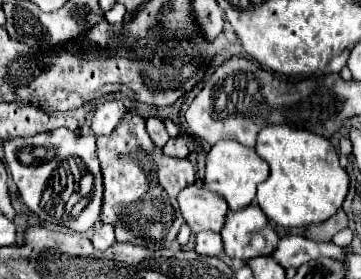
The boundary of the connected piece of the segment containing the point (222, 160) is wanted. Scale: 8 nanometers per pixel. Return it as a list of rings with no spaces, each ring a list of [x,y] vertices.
[[[217,142],[207,156],[205,186],[217,194],[223,194],[231,210],[241,210],[253,204],[257,184],[265,182],[267,178],[269,178],[269,164],[263,158],[259,158],[253,148],[247,148],[239,142]]]

